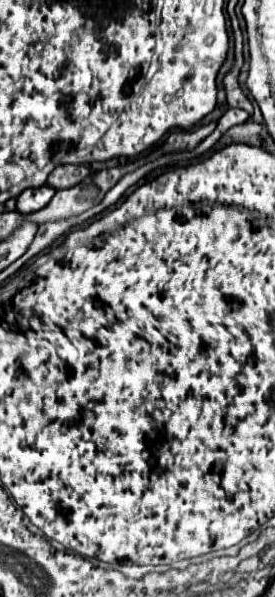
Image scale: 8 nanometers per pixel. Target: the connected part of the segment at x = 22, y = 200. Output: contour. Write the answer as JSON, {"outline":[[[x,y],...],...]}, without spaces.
{"outline":[[[39,186],[39,188],[27,188],[17,196],[17,210],[19,212],[37,212],[53,198],[55,190],[51,186]]]}

